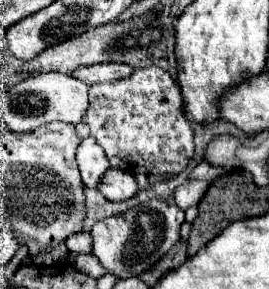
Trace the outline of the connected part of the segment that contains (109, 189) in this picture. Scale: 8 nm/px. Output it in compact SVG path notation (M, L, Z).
M110 168L110 174L106 174L106 178L102 178L102 186L98 186L98 190L110 202L124 202L140 192L136 178L132 174L126 174L126 172L114 170L114 168Z

